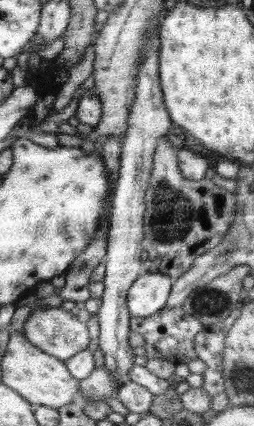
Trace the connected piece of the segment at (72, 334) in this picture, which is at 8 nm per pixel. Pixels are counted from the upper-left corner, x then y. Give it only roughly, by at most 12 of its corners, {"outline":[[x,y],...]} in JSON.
{"outline":[[61,307],[33,310],[22,335],[67,361],[87,326]]}

